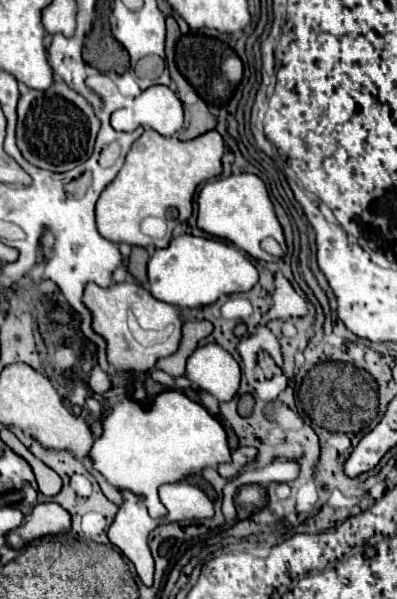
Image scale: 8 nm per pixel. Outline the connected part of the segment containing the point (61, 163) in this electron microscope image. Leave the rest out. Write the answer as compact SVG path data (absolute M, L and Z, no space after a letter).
M53 82L43 92L25 92L17 104L17 146L27 162L49 172L69 172L93 154L101 122L93 106L65 82Z

